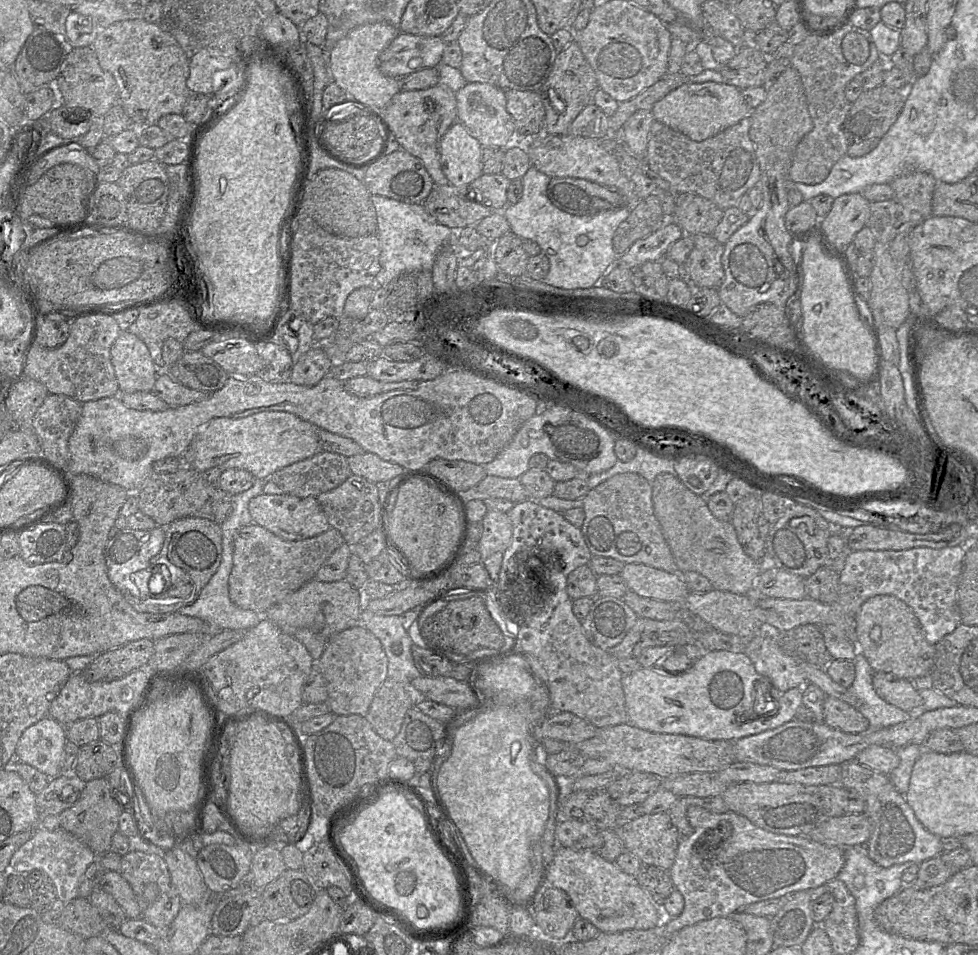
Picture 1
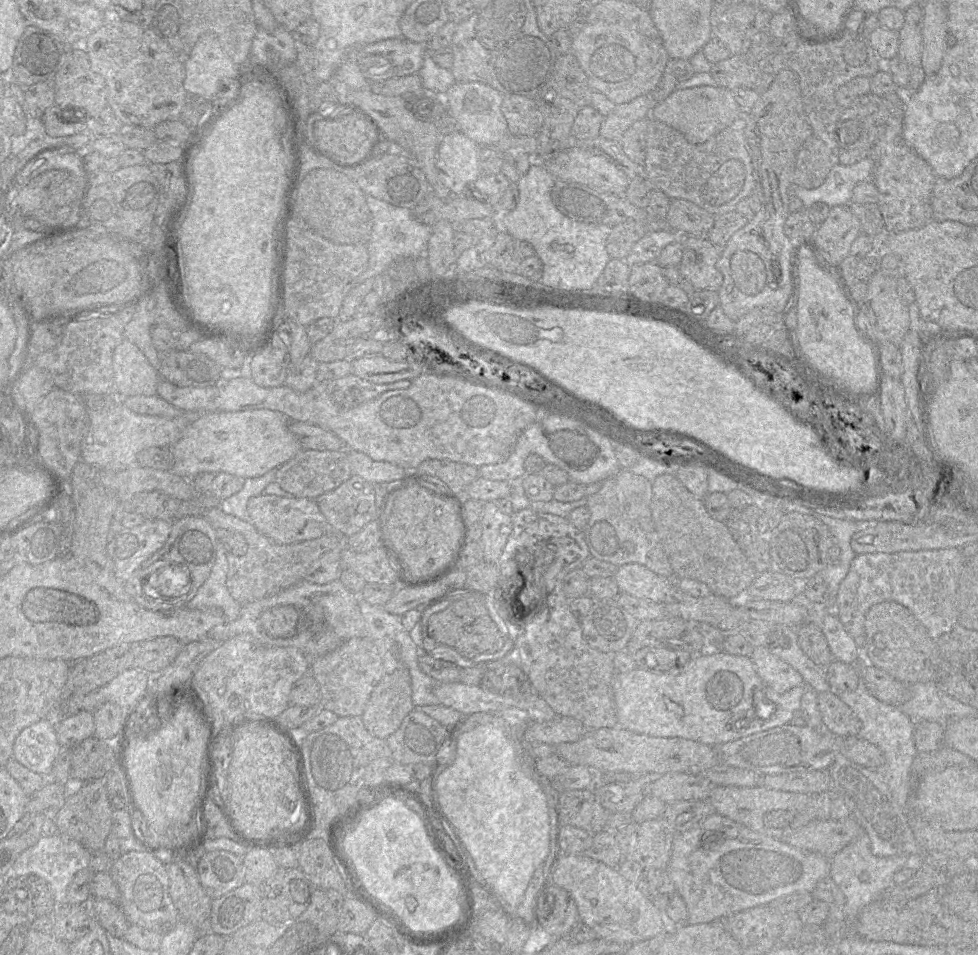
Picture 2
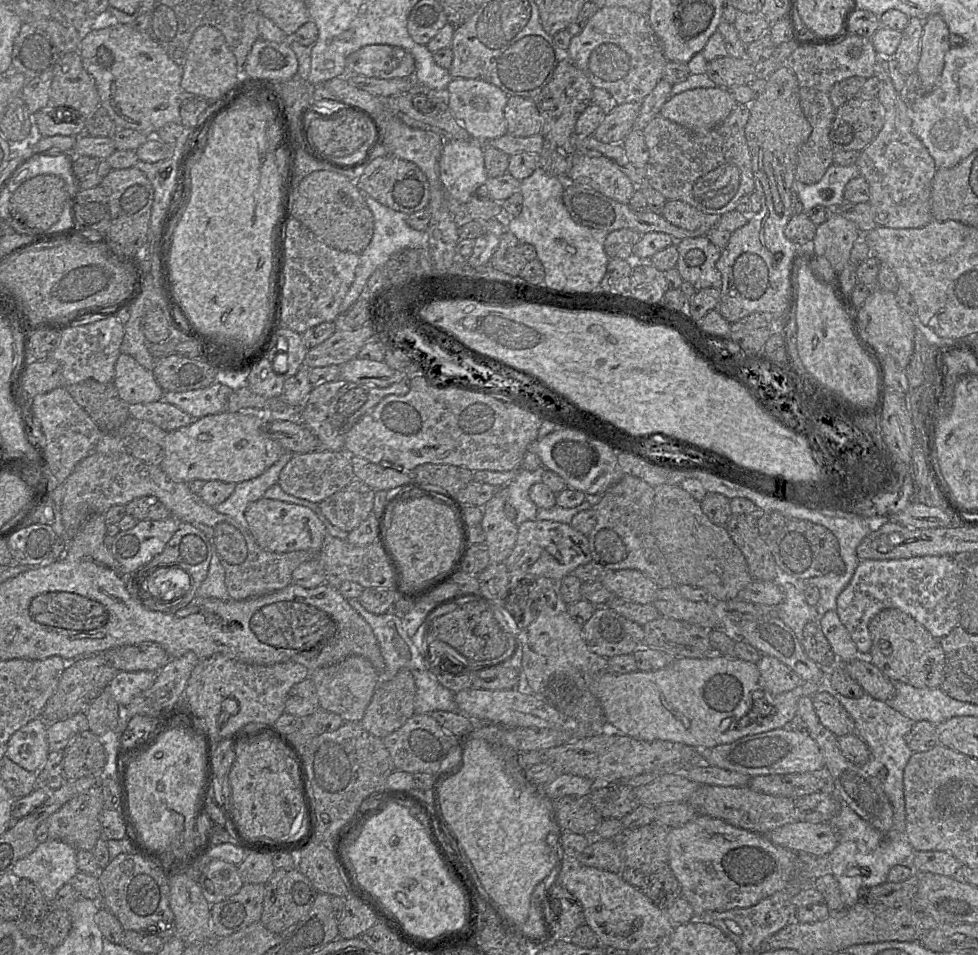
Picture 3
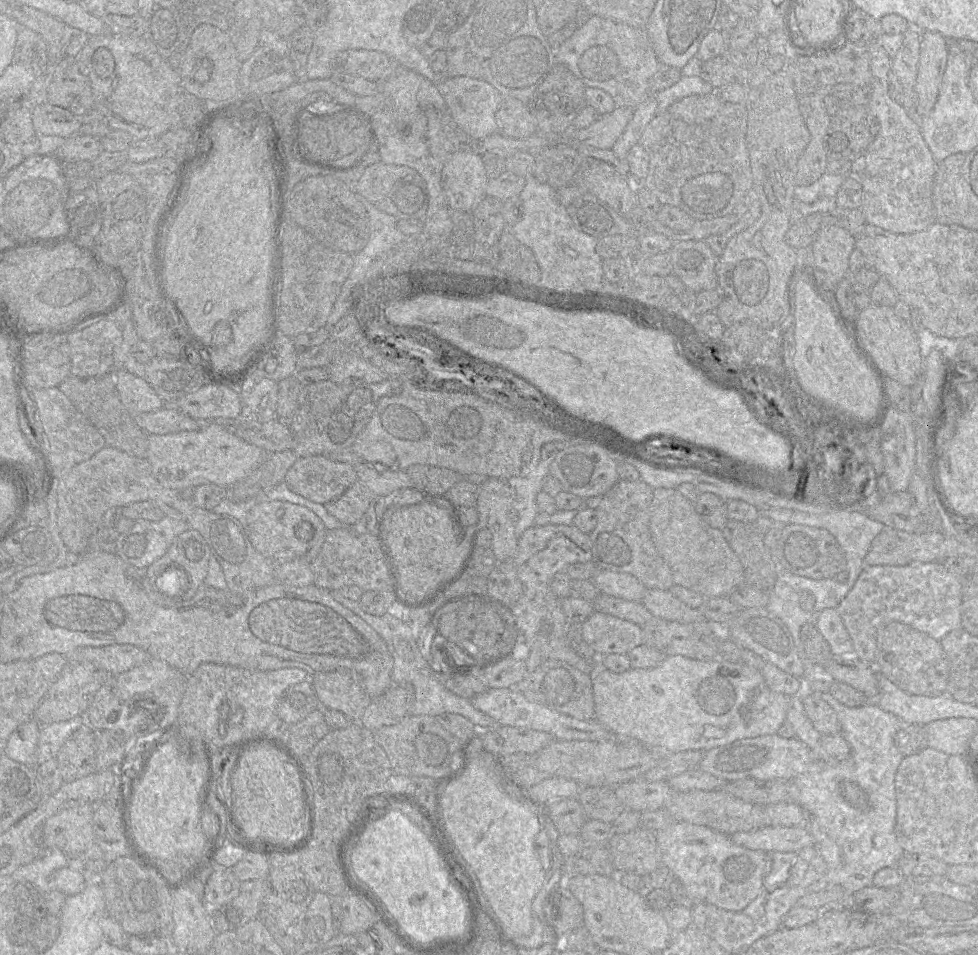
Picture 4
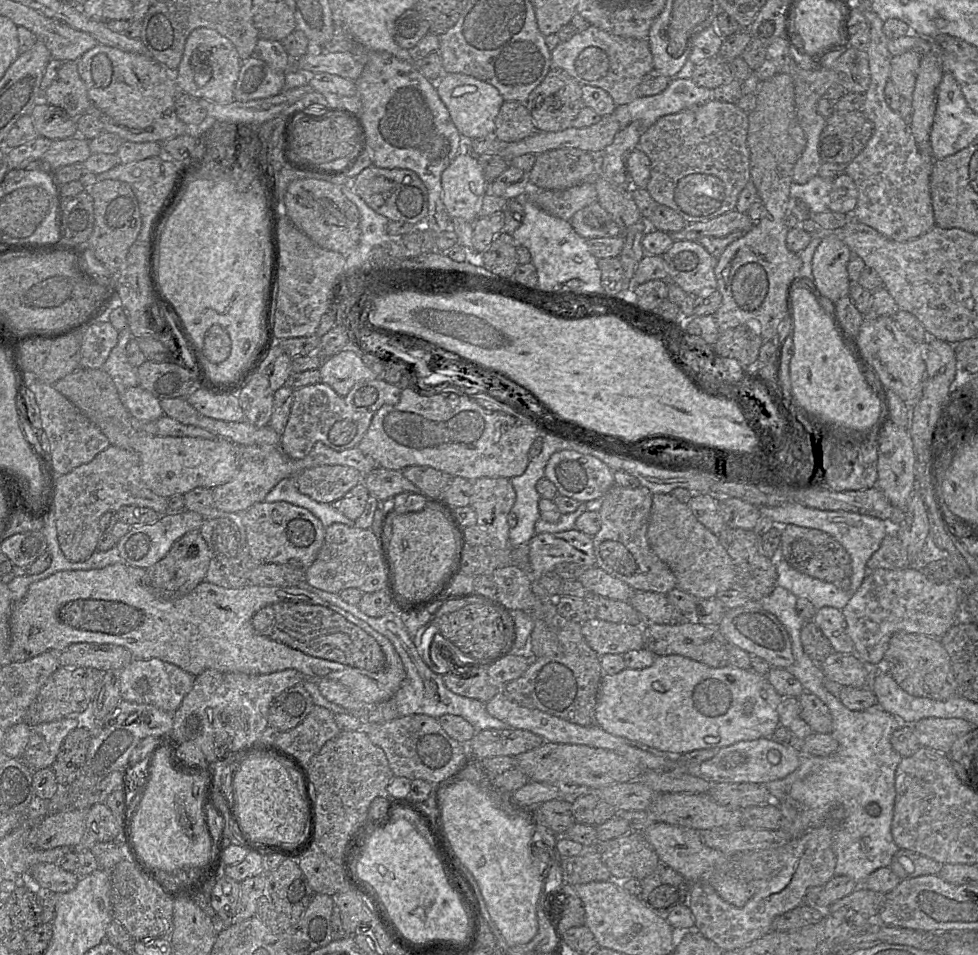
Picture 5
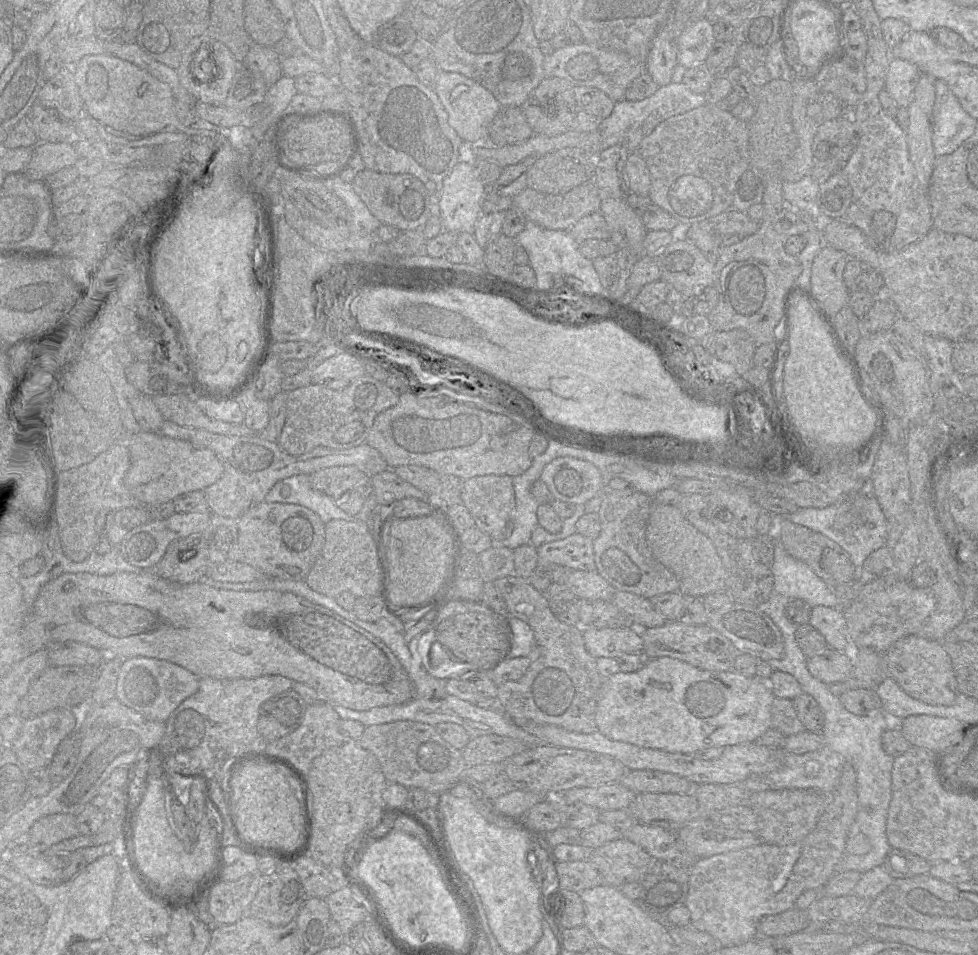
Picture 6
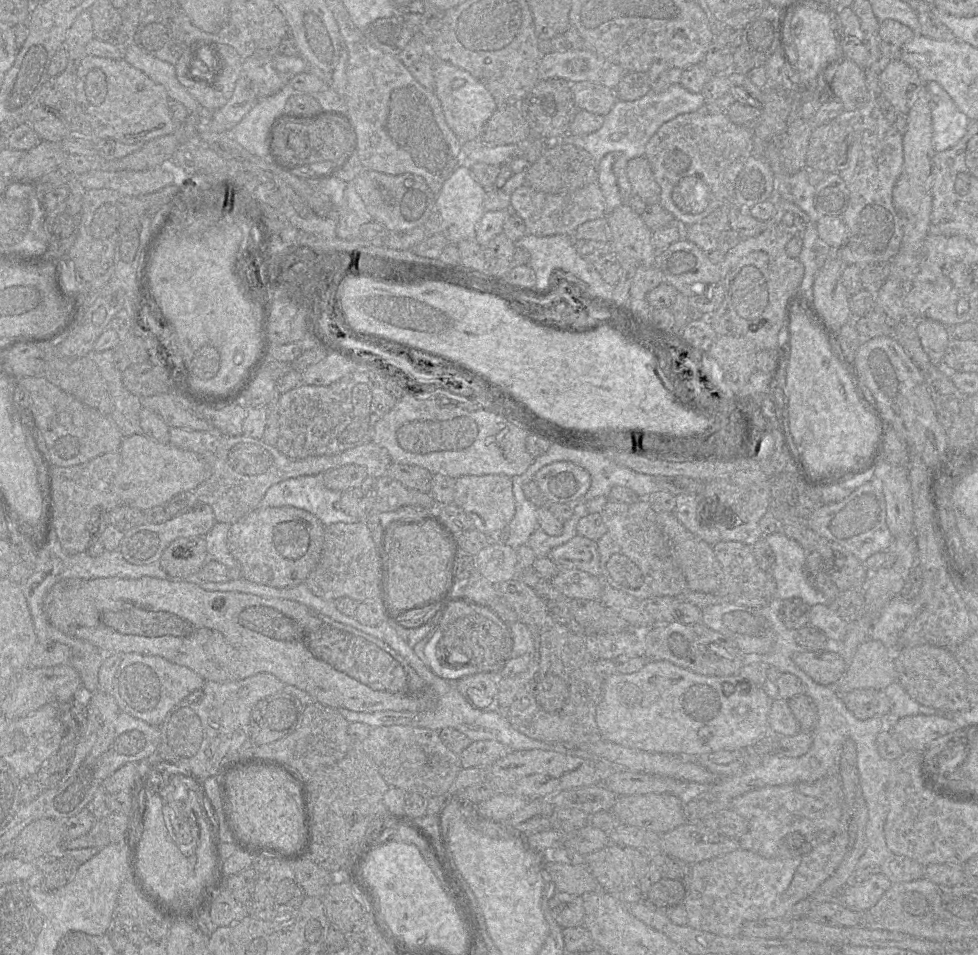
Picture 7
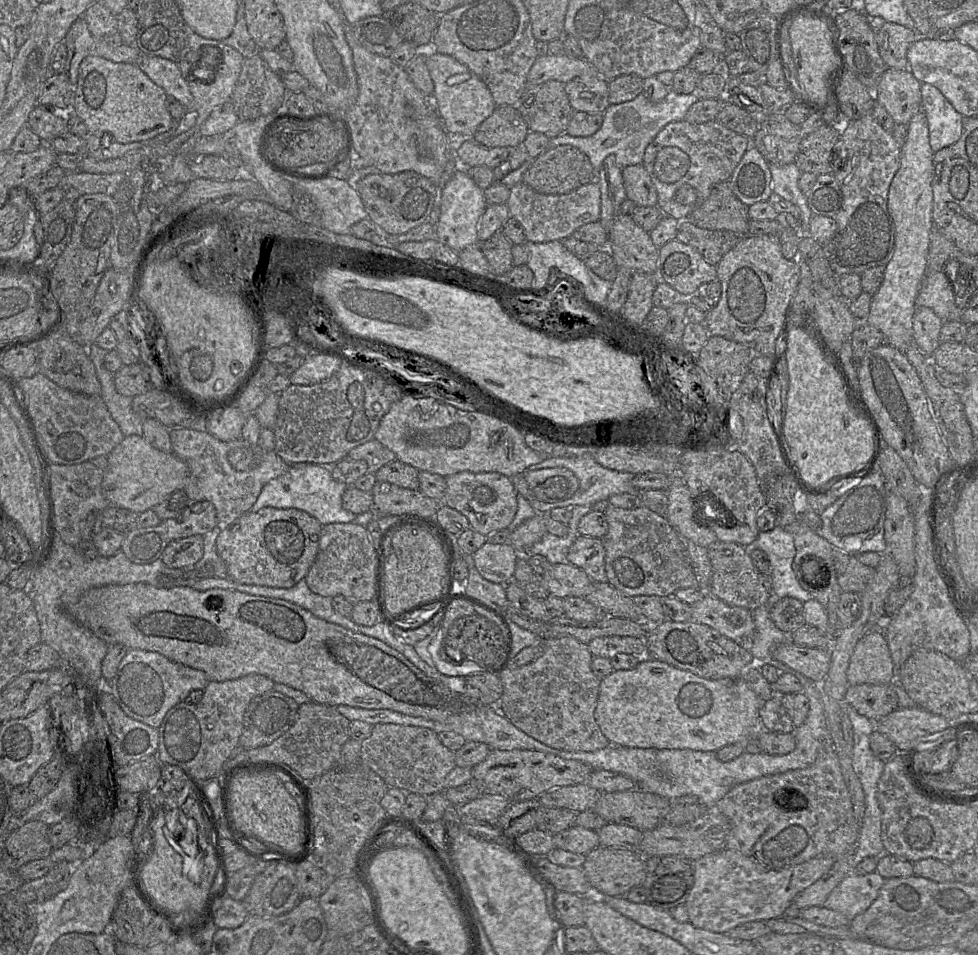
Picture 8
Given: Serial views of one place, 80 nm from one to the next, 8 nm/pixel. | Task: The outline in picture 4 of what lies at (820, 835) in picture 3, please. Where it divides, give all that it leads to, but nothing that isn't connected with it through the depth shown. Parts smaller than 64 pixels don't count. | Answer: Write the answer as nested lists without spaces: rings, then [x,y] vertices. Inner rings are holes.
[[[769,826],[749,832],[736,832],[730,835],[730,839],[738,846],[766,853],[791,853],[815,845],[811,834],[802,826]]]

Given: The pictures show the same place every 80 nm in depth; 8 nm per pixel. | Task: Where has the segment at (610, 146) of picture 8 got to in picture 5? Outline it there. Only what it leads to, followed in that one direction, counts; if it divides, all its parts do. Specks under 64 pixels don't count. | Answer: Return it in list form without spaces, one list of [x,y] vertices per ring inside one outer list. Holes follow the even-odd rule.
[[[672,78],[667,88],[654,96],[638,97],[627,105],[617,106],[614,115],[621,129],[632,122],[649,128],[665,115],[694,108],[712,99],[712,90],[689,79]]]

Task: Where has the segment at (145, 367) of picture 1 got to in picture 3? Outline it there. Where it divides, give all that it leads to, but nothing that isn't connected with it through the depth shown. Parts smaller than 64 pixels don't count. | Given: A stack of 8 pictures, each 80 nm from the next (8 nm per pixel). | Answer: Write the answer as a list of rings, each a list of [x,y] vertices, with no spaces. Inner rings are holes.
[[[121,353],[115,364],[113,384],[127,404],[162,400],[164,391],[153,372],[141,366],[132,356]]]

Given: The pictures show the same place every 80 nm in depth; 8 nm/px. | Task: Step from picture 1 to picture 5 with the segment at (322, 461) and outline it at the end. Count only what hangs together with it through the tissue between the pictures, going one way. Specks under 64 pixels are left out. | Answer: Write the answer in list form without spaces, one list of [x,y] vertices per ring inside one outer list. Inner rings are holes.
[[[322,465],[304,469],[294,476],[295,487],[311,499],[332,504],[363,481],[363,475],[353,467]]]

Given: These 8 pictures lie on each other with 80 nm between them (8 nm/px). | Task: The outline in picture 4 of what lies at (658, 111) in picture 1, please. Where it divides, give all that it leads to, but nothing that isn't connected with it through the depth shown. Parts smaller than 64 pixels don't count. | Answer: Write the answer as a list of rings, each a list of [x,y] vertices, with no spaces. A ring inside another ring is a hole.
[[[715,93],[691,95],[673,103],[667,112],[688,124],[701,124],[713,118],[723,103]]]

